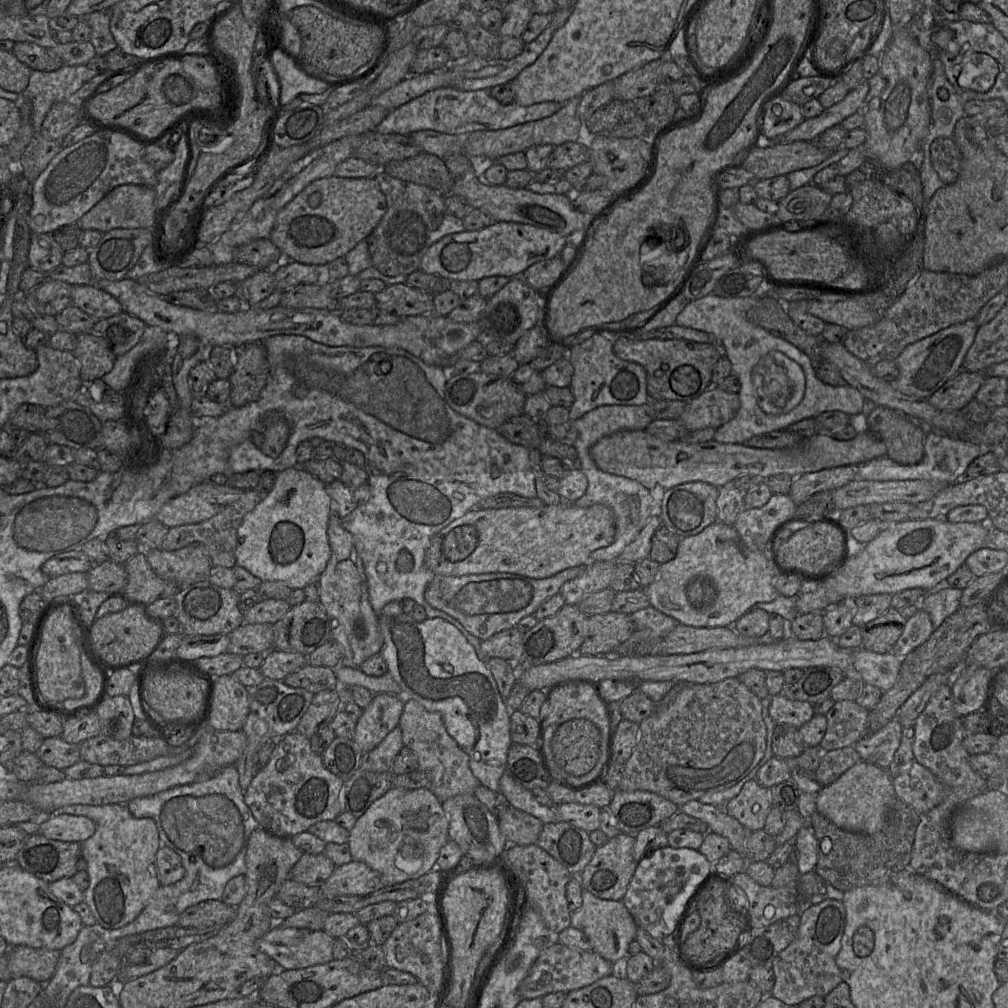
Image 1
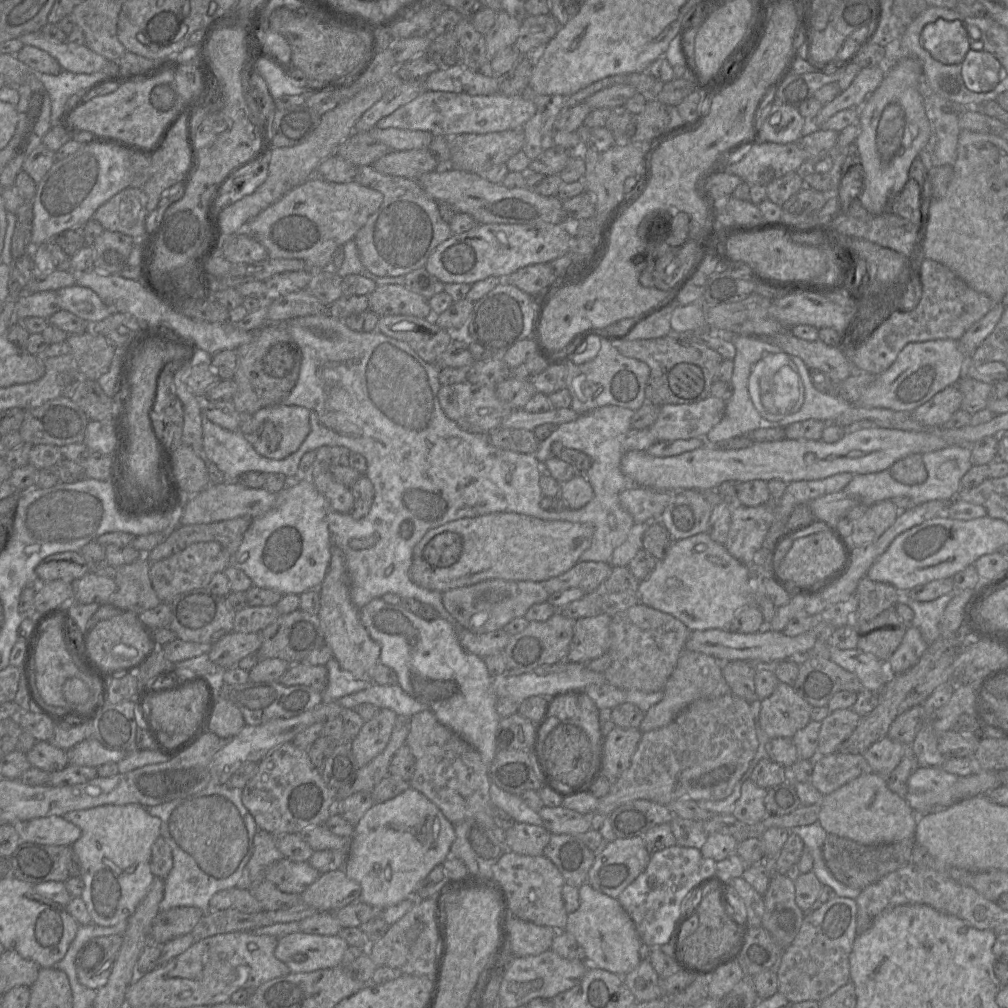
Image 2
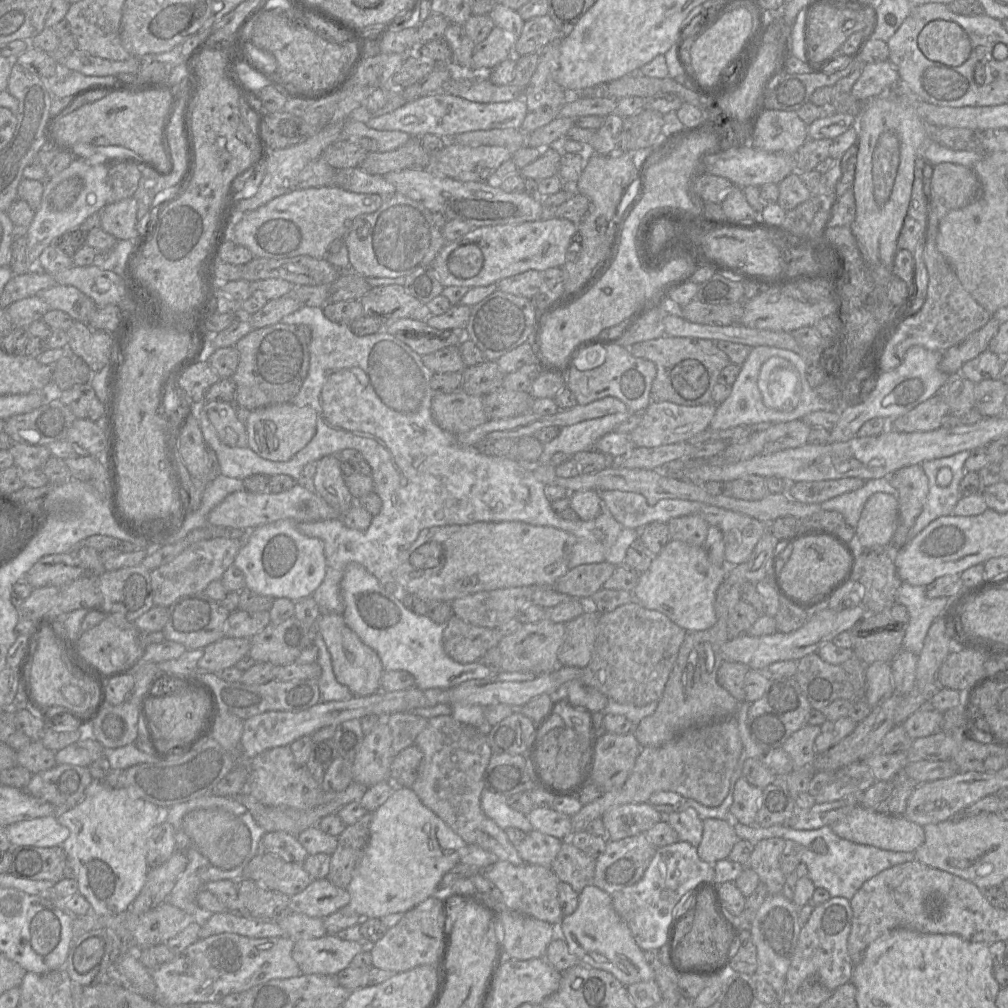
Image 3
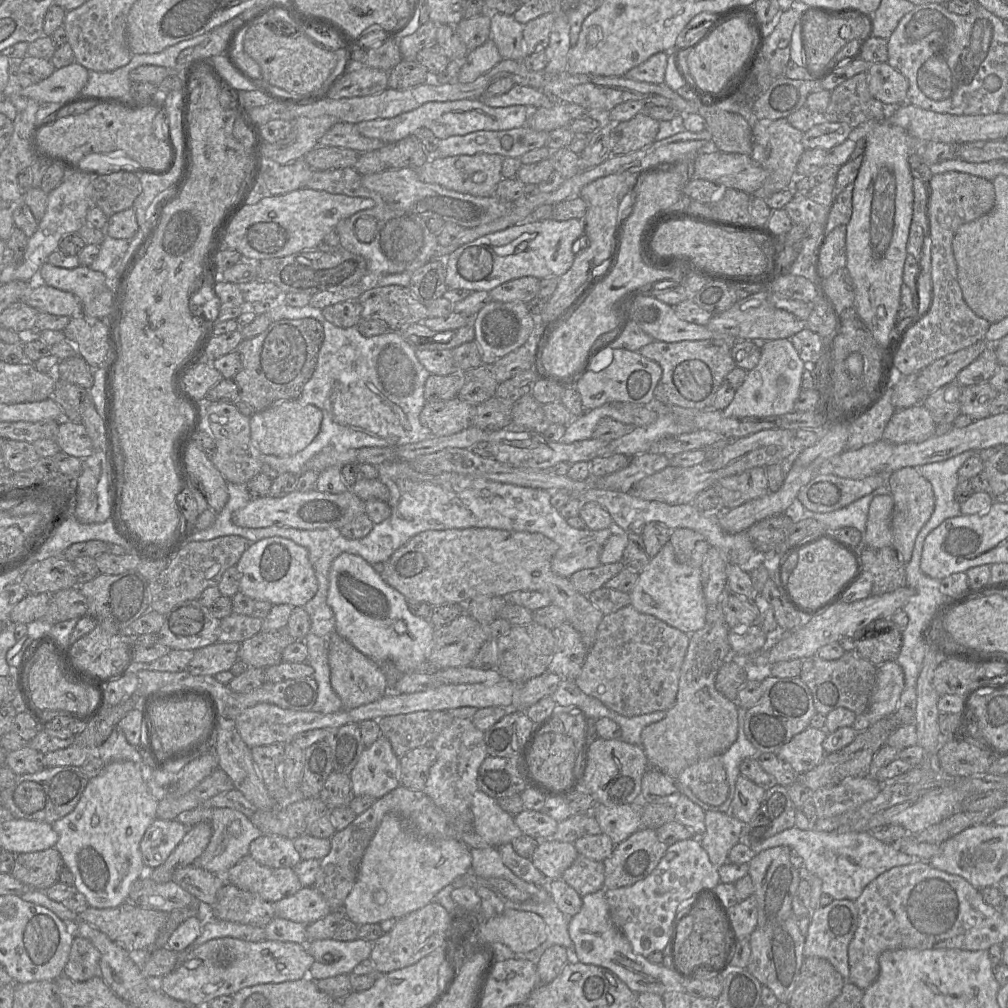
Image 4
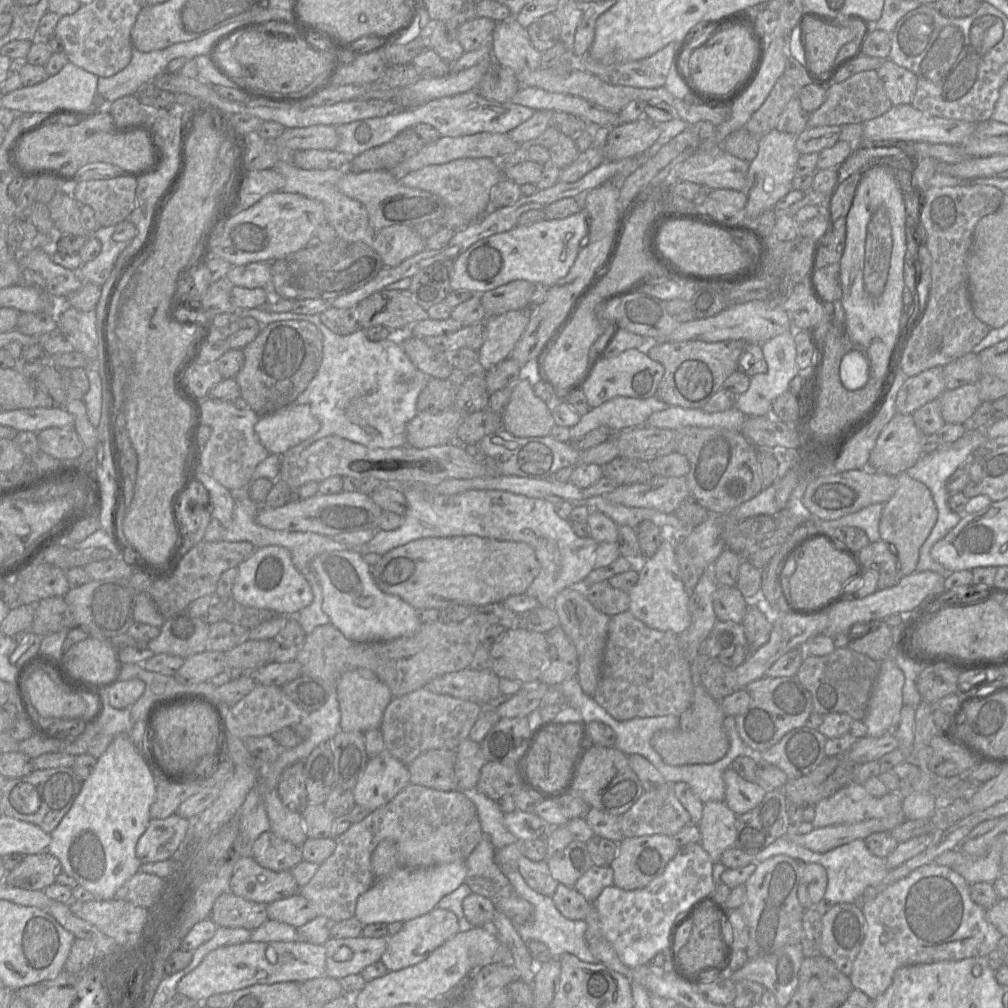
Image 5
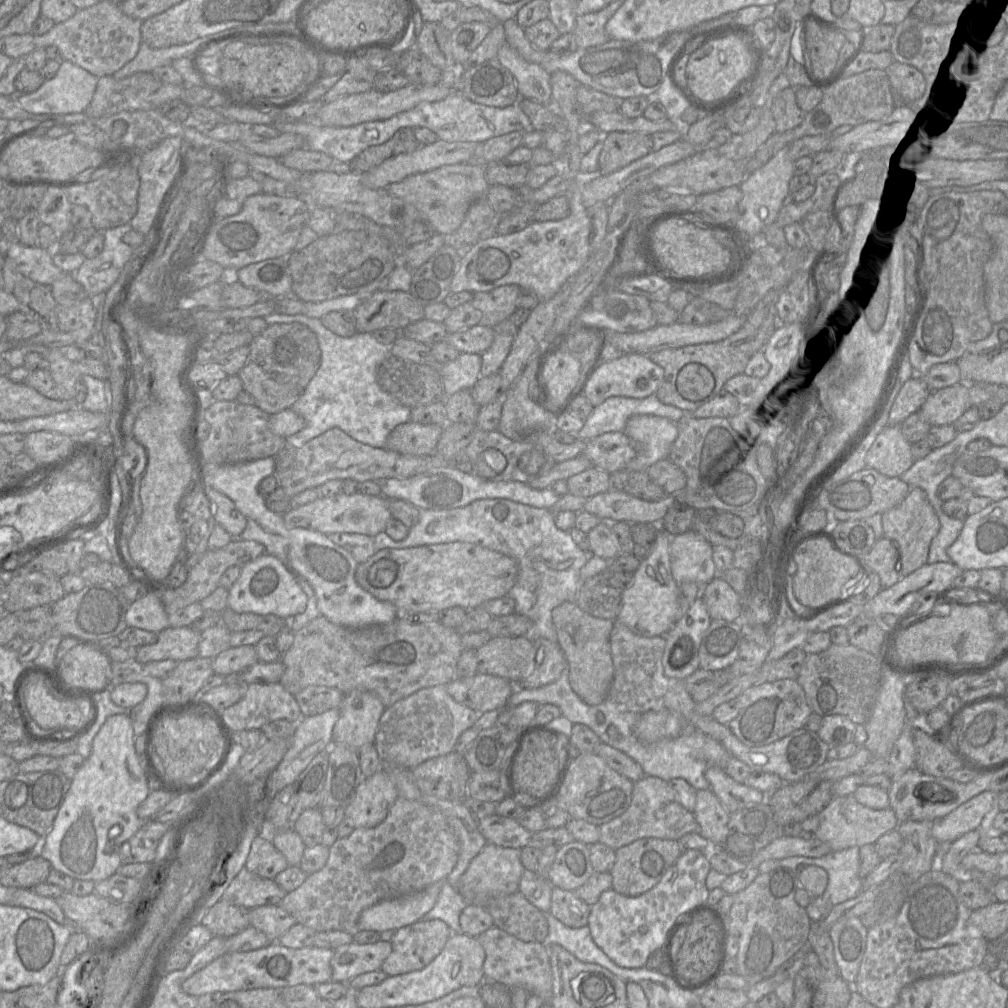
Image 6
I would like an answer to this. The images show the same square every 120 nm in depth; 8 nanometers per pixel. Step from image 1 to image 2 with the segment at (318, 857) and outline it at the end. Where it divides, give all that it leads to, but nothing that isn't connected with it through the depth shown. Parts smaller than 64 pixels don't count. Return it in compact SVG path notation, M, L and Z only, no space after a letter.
M282 858L267 867L265 880L285 893L301 895L320 876L308 861L295 862Z

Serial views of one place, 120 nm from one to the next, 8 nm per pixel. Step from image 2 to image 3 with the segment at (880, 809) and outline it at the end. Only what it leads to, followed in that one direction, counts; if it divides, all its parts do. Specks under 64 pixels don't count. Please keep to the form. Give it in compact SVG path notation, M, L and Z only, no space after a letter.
M856 809L830 826L843 839L895 852L915 853L925 841L925 833L922 826L908 820L905 816L893 817L875 810Z

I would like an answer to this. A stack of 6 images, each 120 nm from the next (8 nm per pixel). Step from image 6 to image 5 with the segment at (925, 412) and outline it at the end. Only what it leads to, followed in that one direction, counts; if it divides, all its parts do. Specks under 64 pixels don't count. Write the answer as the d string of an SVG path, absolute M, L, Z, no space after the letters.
M978 384L946 389L939 398L941 414L946 423L963 424L982 403Z

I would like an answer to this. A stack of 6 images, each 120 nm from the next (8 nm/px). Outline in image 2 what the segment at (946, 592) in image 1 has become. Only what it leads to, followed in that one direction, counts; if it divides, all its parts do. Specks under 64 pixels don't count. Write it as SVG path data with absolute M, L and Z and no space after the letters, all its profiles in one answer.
M956 589L932 601L915 601L902 597L901 602L907 604L914 612L911 625L918 628L925 642L930 645L940 636L940 622L944 610L956 595Z

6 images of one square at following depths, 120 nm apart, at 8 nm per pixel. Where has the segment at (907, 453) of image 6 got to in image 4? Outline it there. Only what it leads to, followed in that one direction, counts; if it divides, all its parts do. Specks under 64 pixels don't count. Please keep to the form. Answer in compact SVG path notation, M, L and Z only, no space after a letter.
M916 404L896 410L882 439L894 444L923 442L934 435L936 425L929 410L923 404Z

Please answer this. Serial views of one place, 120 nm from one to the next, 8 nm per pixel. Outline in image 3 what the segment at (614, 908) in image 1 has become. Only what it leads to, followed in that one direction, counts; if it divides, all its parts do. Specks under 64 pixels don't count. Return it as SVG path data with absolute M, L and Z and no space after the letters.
M595 885L583 888L578 895L577 909L561 919L557 936L566 941L580 964L609 972L624 986L654 980L654 970L645 961L630 929L614 910L611 895Z

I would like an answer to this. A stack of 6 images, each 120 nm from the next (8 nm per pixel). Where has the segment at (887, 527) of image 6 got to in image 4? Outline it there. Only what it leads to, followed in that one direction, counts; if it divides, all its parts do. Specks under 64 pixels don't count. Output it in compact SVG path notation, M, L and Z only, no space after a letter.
M904 467L891 473L886 477L886 485L890 489L894 500L891 520L892 547L897 552L900 562L906 565L911 560L918 533L934 511L935 496L933 487L914 467Z

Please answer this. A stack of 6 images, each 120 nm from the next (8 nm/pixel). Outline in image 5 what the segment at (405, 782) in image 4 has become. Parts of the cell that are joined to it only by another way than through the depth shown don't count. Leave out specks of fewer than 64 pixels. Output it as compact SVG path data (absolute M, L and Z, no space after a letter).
M455 750L425 751L407 765L409 783L437 791L457 791L459 787L454 771L455 761Z

